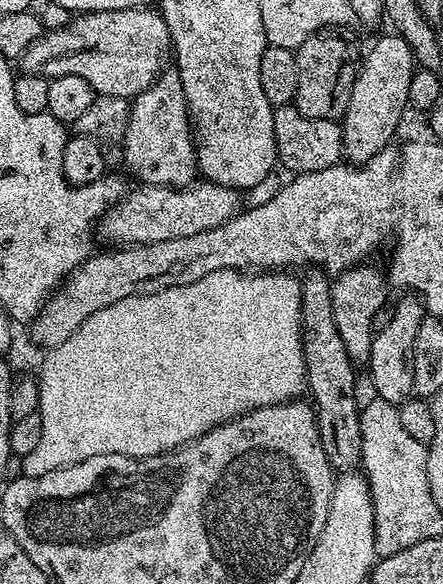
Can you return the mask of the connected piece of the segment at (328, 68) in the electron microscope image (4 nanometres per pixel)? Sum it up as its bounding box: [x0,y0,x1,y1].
[293,30,360,121]

